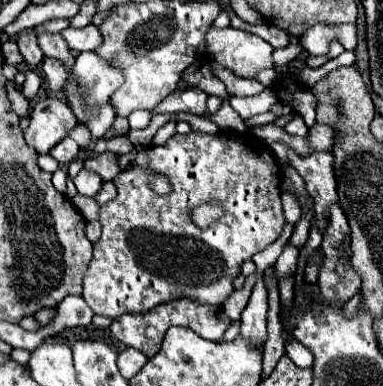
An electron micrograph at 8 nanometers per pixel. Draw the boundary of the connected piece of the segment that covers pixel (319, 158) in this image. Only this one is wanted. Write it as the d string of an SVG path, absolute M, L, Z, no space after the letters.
M281 143L287 150L290 165L301 174L301 178L307 184L307 192L315 200L317 226L323 232L327 208L329 208L329 204L333 204L337 200L337 182L335 182L333 154L331 152L313 152L311 156L301 158L287 144Z

